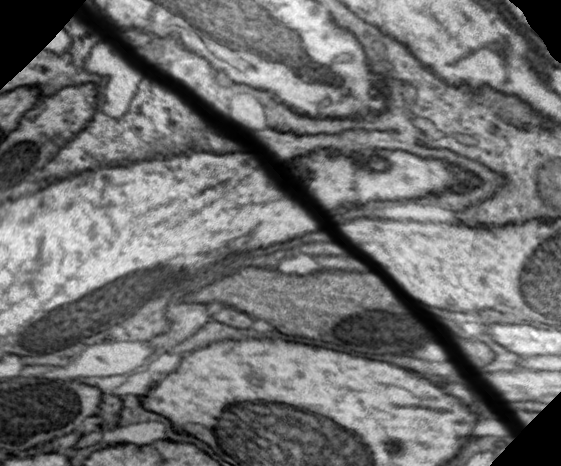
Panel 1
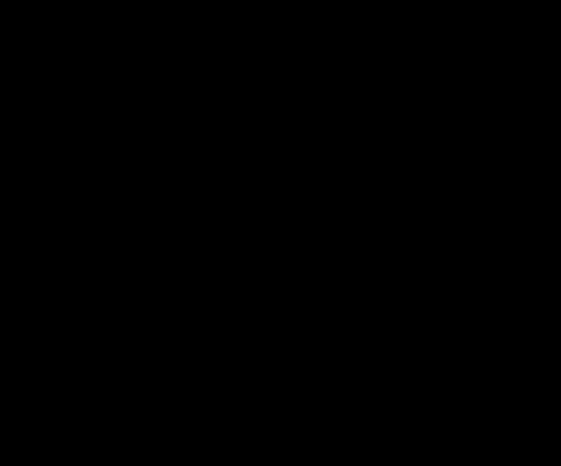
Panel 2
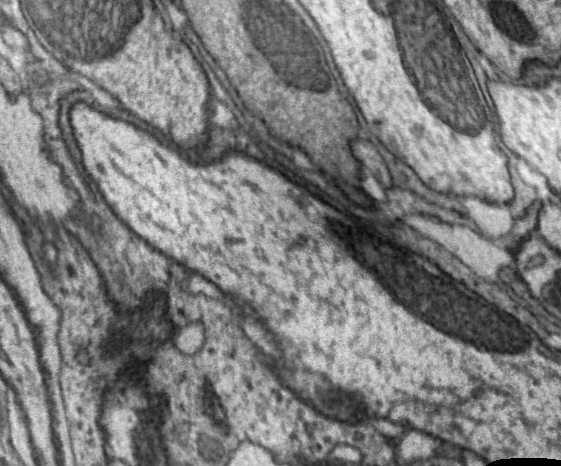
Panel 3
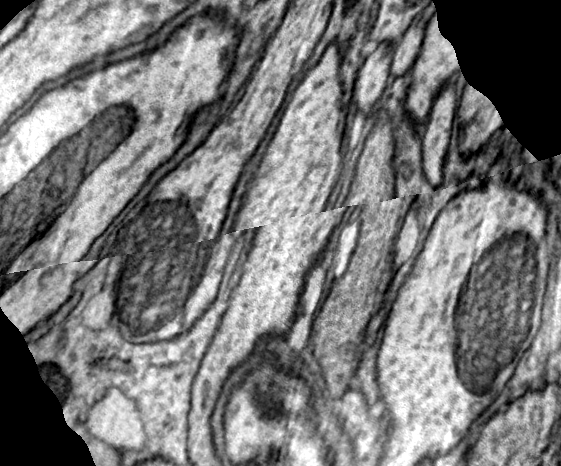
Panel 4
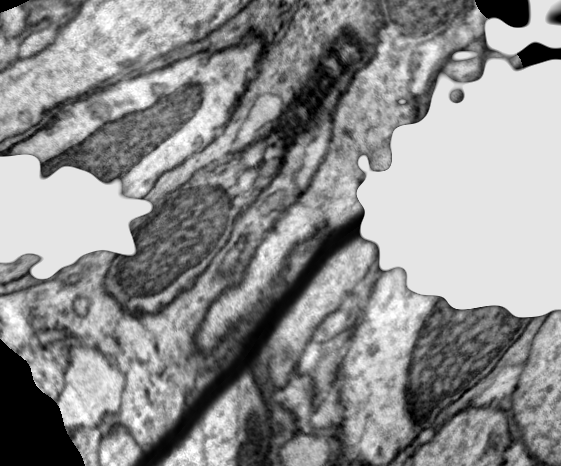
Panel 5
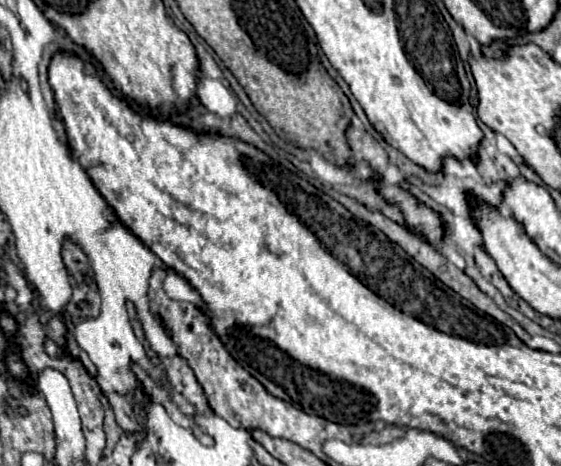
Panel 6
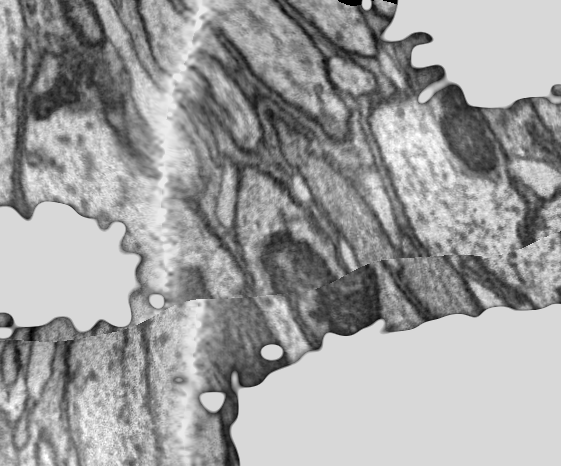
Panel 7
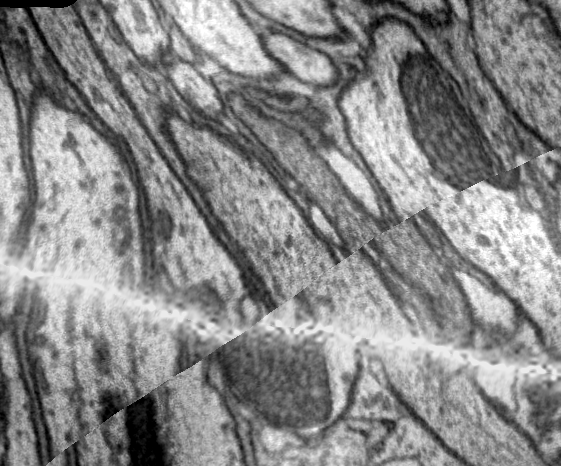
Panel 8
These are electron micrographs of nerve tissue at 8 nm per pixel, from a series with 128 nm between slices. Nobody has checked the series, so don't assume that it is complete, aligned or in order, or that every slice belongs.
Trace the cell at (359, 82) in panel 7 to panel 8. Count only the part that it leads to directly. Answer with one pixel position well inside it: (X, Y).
(316, 69)

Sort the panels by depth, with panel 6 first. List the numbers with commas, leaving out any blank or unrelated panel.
6, 3, 1, 5, 4, 8, 7

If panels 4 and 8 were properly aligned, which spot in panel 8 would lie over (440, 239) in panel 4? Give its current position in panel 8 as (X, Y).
(351, 110)

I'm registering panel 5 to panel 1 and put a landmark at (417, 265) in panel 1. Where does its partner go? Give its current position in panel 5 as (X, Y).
(378, 121)

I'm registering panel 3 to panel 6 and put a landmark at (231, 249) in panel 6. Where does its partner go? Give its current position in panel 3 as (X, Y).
(224, 239)

